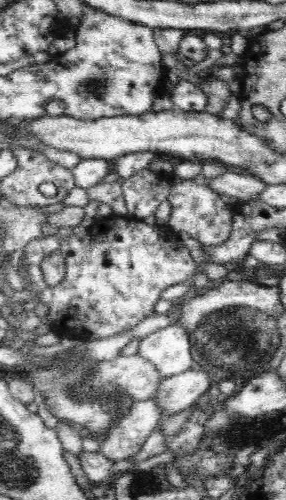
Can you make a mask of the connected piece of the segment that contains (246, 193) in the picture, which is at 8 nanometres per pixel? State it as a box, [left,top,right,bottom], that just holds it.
[207,169,268,203]

